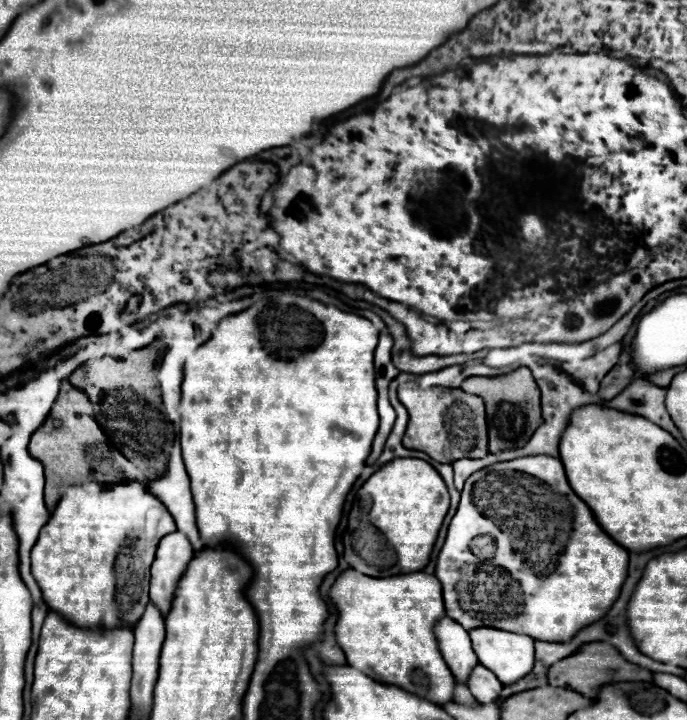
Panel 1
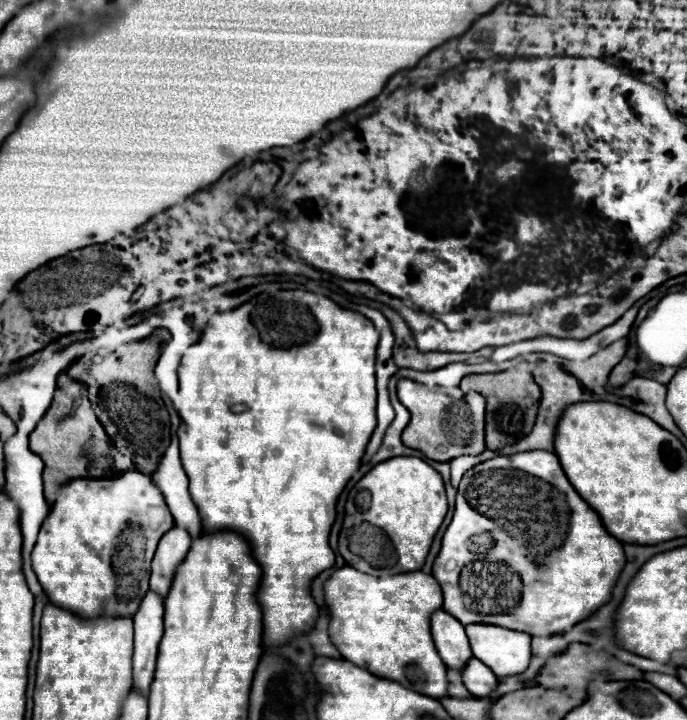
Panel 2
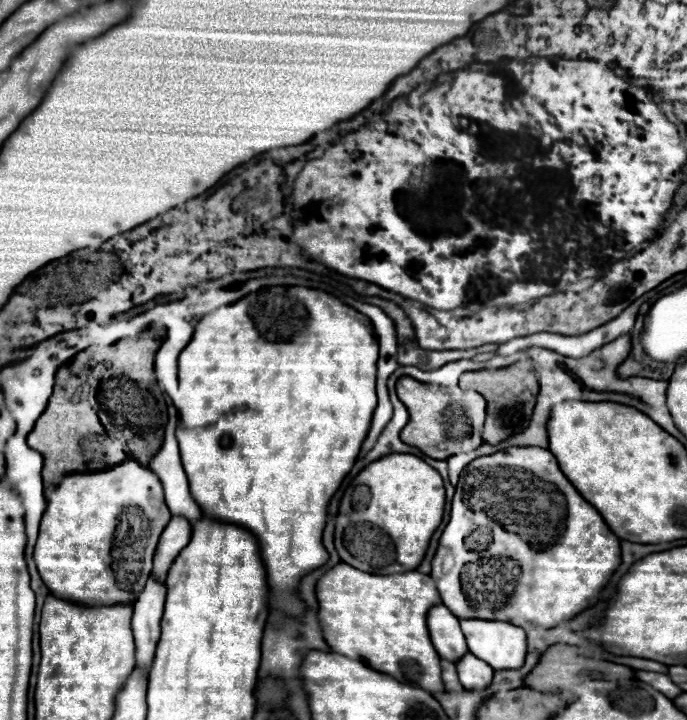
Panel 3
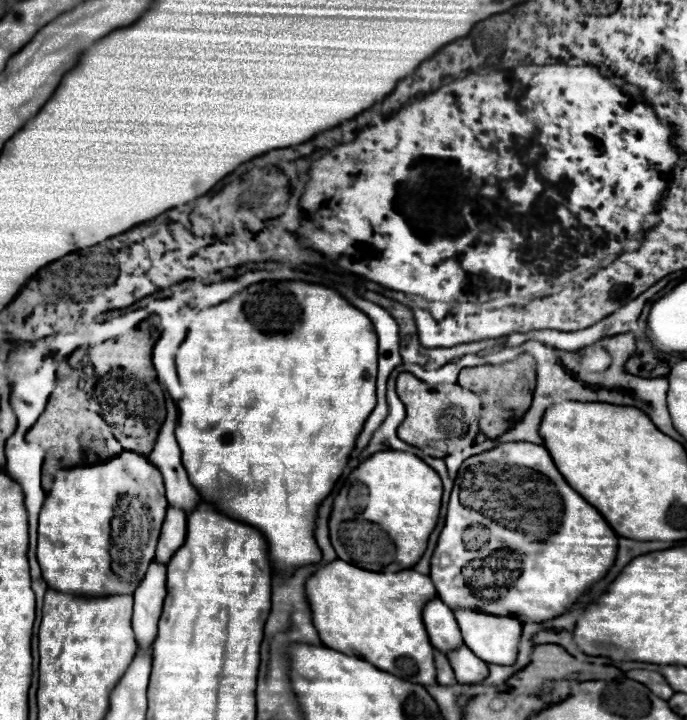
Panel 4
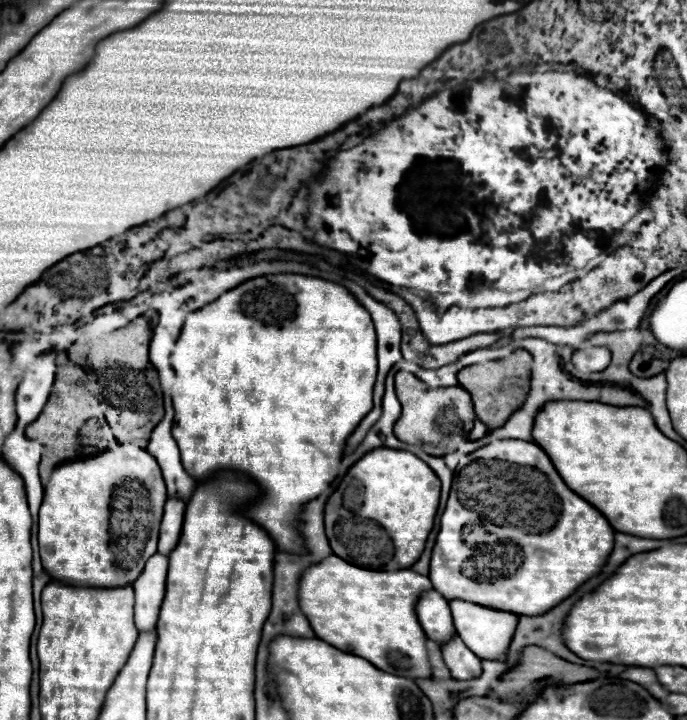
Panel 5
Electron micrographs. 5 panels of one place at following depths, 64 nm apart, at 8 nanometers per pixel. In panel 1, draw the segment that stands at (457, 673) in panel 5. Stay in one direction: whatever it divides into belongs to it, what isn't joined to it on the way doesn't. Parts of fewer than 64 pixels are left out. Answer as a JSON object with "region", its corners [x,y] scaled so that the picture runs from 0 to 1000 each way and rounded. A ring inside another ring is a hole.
{"region":[[[693,922],[681,939],[681,956],[696,975],[722,975],[731,958],[731,947],[705,925]]]}

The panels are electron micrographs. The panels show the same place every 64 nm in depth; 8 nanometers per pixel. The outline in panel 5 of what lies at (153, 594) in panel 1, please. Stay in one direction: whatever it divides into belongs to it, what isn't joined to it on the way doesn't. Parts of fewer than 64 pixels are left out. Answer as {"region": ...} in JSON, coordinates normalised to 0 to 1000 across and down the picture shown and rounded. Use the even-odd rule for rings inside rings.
{"region":[[[245,689],[242,700],[239,700],[239,719],[236,719],[233,750],[230,750],[230,767],[233,769],[247,769],[256,750],[262,747],[262,736],[268,728],[268,708],[271,708],[268,694]]]}

